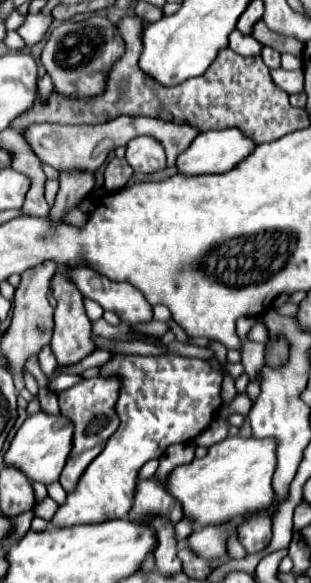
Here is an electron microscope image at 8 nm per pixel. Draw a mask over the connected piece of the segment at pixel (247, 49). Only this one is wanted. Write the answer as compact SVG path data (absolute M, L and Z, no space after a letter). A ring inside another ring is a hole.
M238 29L230 35L230 49L238 55L246 55L246 57L254 57L260 53L262 45L254 39L254 37L244 37Z

